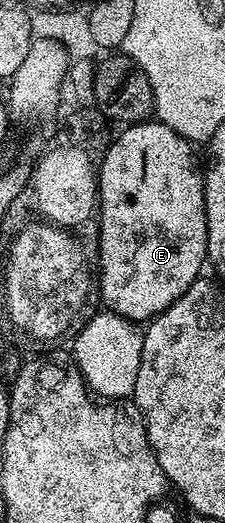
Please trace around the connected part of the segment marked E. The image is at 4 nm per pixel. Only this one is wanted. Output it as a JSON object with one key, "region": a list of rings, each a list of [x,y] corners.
{"region":[[[147,121],[144,123],[136,123],[130,126],[127,126],[125,128],[126,131],[123,133],[122,136],[115,138],[113,142],[110,144],[110,148],[106,151],[106,156],[102,159],[102,166],[99,168],[99,184],[101,187],[104,188],[104,278],[101,279],[100,286],[98,288],[98,293],[102,295],[102,299],[105,303],[103,303],[107,310],[114,311],[117,313],[117,315],[123,316],[126,319],[131,319],[134,322],[137,323],[146,323],[149,322],[150,319],[152,319],[155,315],[158,315],[160,312],[162,312],[164,309],[168,307],[169,304],[174,303],[176,300],[180,298],[180,296],[183,295],[184,292],[187,291],[187,289],[197,280],[203,271],[203,267],[205,266],[206,260],[207,260],[207,213],[206,213],[206,191],[205,191],[205,178],[203,175],[203,172],[201,171],[200,167],[197,167],[196,165],[196,159],[194,157],[194,153],[192,150],[193,146],[191,145],[190,141],[187,139],[184,139],[180,137],[179,134],[177,134],[174,130],[169,129],[166,125],[163,123],[157,122],[157,121]]]}

